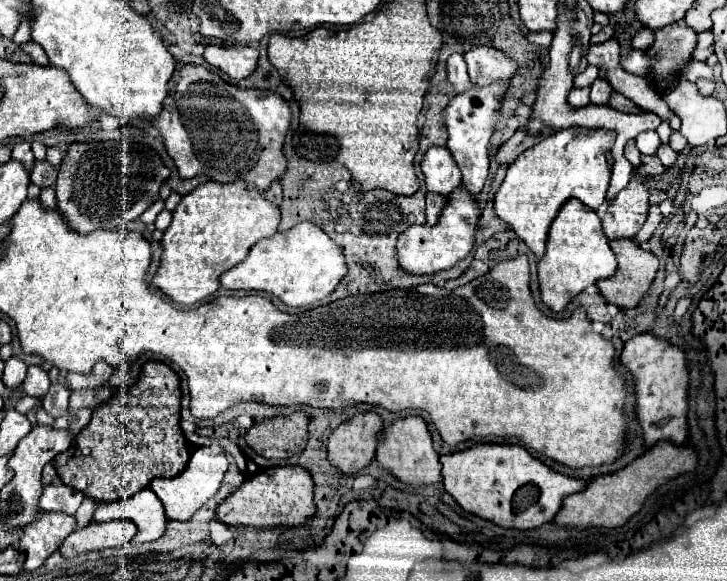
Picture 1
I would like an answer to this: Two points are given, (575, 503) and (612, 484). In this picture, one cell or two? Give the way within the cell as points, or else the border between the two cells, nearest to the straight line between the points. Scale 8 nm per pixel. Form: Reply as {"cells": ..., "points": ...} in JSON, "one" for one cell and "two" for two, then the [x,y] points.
{"cells":"one","points":[[594,497]]}

